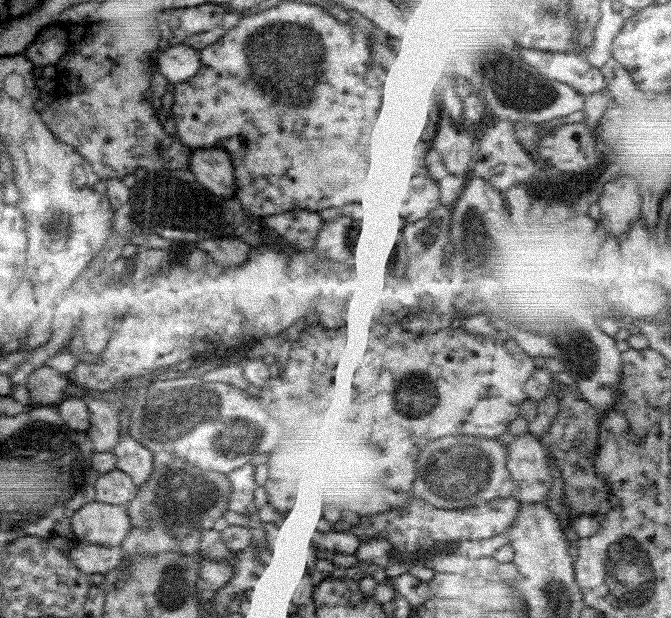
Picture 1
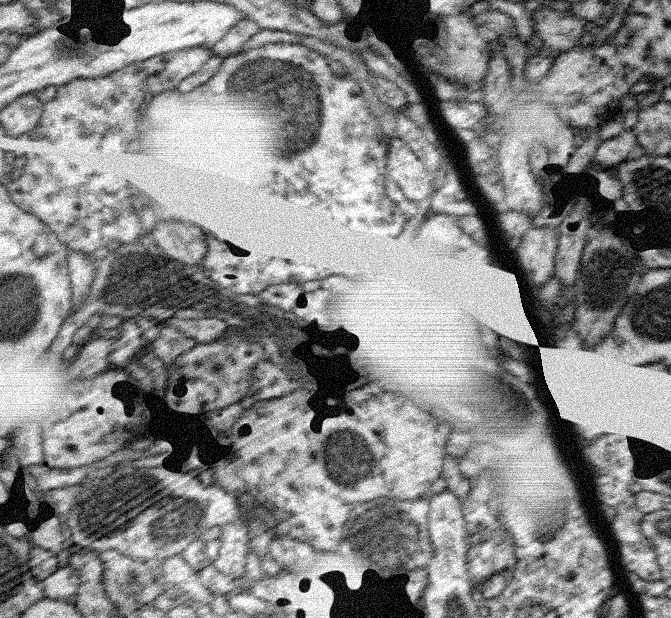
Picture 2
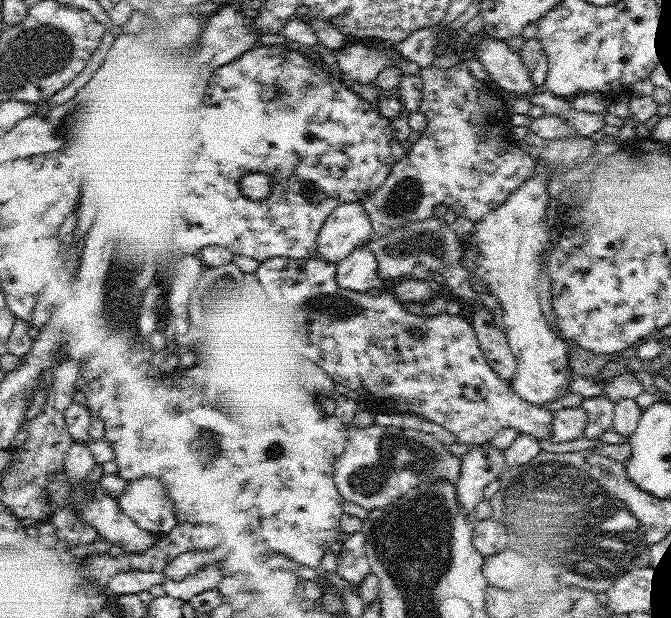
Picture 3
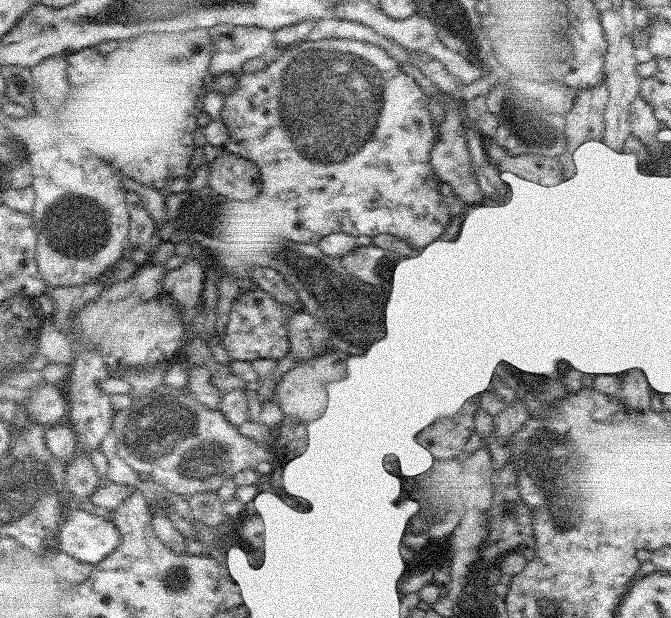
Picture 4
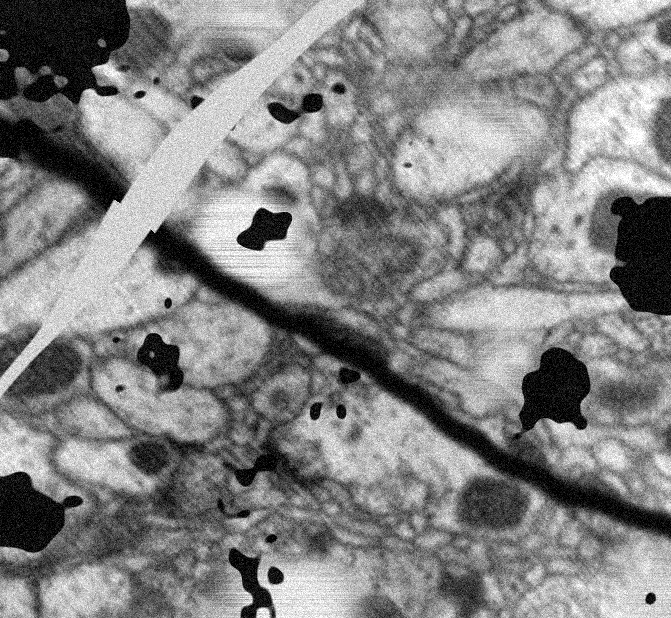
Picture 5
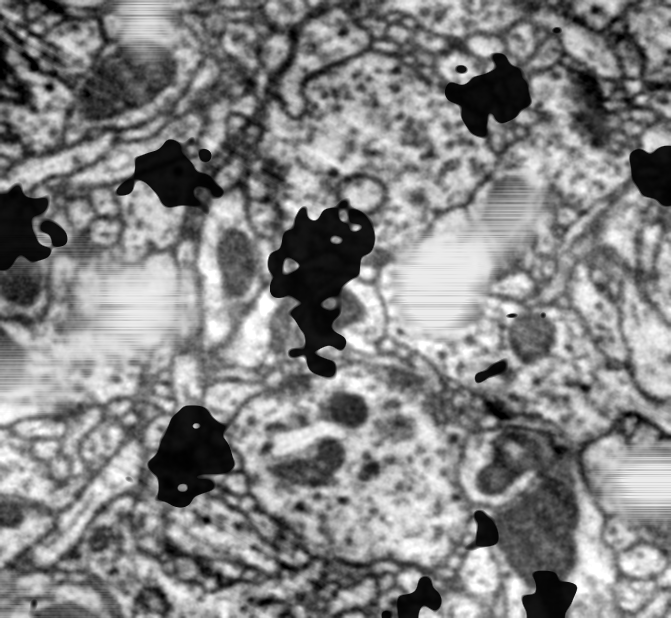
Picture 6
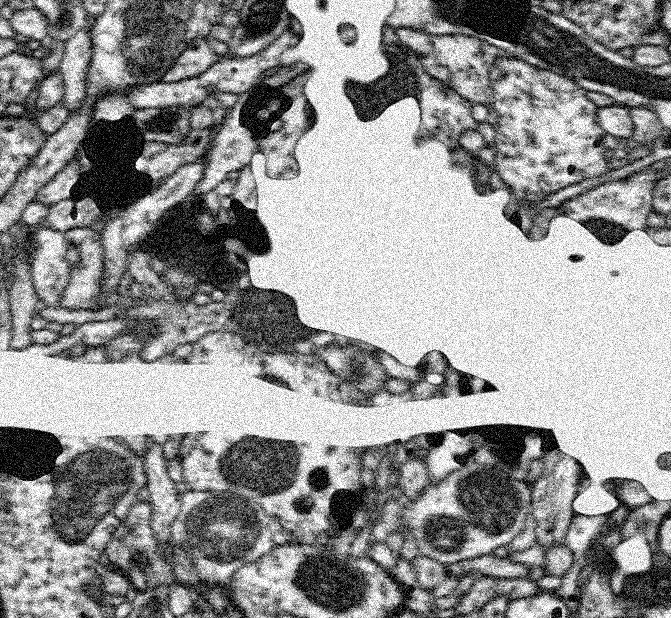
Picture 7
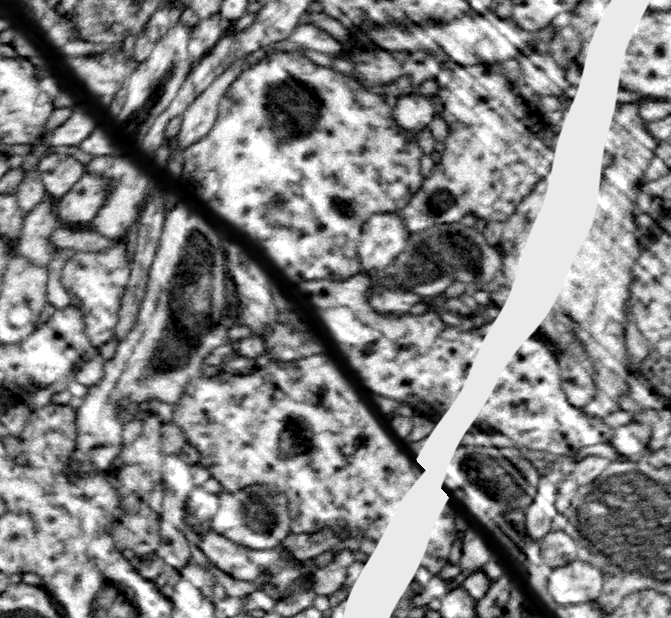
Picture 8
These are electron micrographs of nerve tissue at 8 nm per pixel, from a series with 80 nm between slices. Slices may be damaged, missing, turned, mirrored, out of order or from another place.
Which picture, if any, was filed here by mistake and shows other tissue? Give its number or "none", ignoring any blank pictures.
5

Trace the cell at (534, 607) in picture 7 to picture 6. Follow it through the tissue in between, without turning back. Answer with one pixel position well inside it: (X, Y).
(643, 562)

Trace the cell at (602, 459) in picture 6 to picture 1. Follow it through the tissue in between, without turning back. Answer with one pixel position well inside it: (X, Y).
(133, 458)

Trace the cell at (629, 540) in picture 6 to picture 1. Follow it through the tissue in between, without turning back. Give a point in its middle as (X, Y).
(116, 487)

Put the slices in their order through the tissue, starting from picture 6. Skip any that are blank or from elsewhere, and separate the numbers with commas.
6, 3, 8, 1, 2, 4, 7

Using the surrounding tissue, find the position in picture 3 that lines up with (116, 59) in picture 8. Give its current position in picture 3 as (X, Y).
(93, 21)

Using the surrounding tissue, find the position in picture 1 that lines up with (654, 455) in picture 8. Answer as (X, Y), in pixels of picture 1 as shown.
(13, 399)

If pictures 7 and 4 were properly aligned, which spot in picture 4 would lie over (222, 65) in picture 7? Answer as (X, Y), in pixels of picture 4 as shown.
(478, 61)

